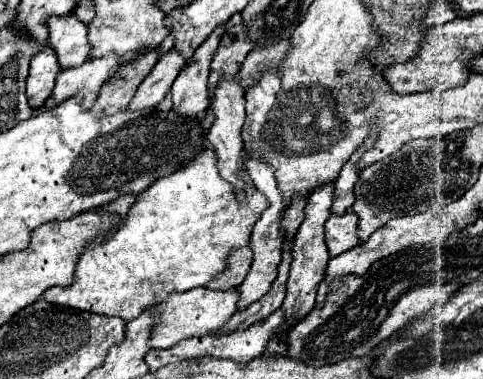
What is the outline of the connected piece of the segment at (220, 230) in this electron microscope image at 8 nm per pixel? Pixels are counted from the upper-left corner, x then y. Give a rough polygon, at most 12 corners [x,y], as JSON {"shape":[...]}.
{"shape":[[214,150],[136,198],[72,286],[40,298],[130,322],[206,286],[268,206]]}

